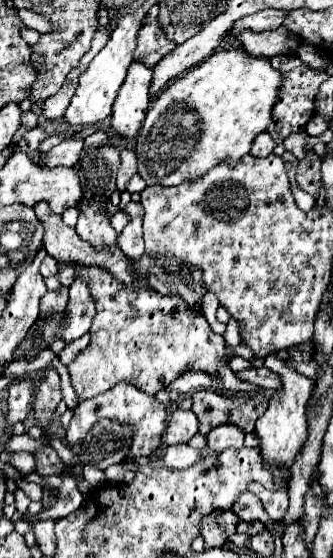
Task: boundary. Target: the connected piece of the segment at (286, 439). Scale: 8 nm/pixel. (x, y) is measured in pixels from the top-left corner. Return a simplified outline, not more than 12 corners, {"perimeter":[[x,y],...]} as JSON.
{"perimeter":[[275,355],[265,367],[283,389],[255,425],[263,465],[285,485],[307,441],[305,405],[313,381]]}

